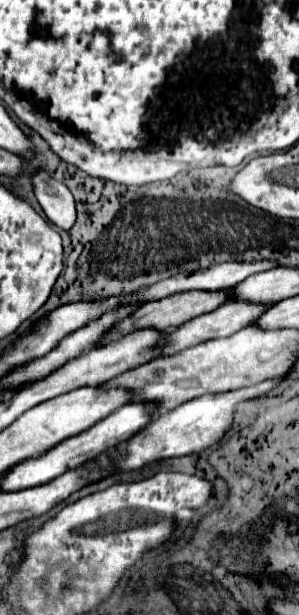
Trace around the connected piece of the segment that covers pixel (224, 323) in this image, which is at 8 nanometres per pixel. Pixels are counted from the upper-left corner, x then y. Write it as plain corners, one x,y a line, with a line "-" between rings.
225,303
225,305
217,307
217,311
189,319
171,333
173,343
169,343
169,351
165,351
165,355
159,355
159,357
169,357
169,355
175,355
177,351
183,351
185,347
193,347
203,341
233,335
241,327
245,327
253,319
257,319
267,307
269,305

